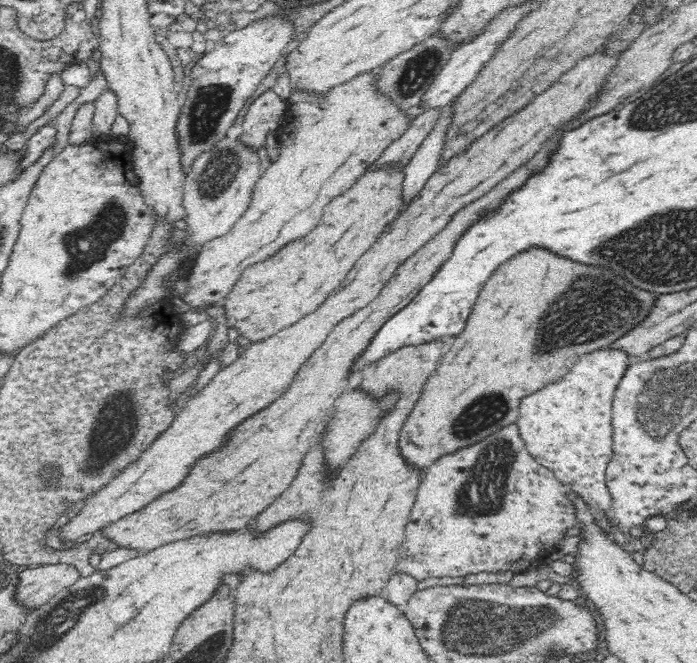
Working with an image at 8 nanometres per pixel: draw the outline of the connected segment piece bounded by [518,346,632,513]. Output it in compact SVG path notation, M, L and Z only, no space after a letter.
M608 346L593 350L580 356L578 364L566 376L526 396L520 404L518 428L520 428L520 435L526 442L530 454L540 464L550 468L562 484L574 486L574 491L589 503L593 511L610 513L612 508L612 496L607 488L606 480L606 468L608 468L608 462L612 460L612 428L614 428L612 404L616 388L631 364L630 355L624 349Z

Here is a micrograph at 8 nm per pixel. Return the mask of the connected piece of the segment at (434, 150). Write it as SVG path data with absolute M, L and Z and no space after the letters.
M453 102L442 108L438 122L432 132L422 141L418 150L414 152L407 165L403 167L401 202L404 206L416 198L416 194L424 188L428 178L440 168L440 158L446 127L450 122L449 110Z

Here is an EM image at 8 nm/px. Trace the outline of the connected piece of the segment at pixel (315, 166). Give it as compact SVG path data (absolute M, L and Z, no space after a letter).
M366 74L366 76L358 76L346 84L340 84L340 86L334 86L330 92L326 92L326 96L314 96L309 94L309 92L292 92L291 98L286 102L287 108L285 116L283 118L283 124L280 125L277 132L277 140L279 144L279 154L275 161L272 161L271 164L266 168L266 170L261 173L260 178L257 180L254 185L253 191L251 192L250 204L249 207L242 213L242 216L234 223L234 226L226 233L224 236L219 236L218 238L212 239L211 241L206 242L204 246L196 253L194 259L187 266L188 272L185 276L186 280L186 290L184 293L176 295L179 297L182 302L186 302L188 306L192 306L195 309L198 307L208 307L212 304L218 304L222 298L228 296L228 292L235 288L235 284L240 280L242 273L252 266L252 264L258 264L264 260L268 260L270 256L274 256L278 250L282 250L286 244L294 242L294 240L301 239L303 236L306 236L315 226L318 226L318 223L321 222L321 218L324 212L325 206L334 200L338 195L341 195L343 192L346 192L355 182L358 177L361 177L367 170L367 166L372 164L373 160L376 160L382 154L382 150L386 150L386 146L390 144L393 140L396 140L406 127L408 126L406 117L404 117L404 110L398 110L393 102L388 100L382 100L374 94L372 90L372 78L374 74Z

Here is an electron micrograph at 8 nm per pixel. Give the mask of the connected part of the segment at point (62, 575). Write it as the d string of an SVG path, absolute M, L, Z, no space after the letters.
M64 564L23 568L18 573L13 601L25 610L36 610L79 578L76 568Z

